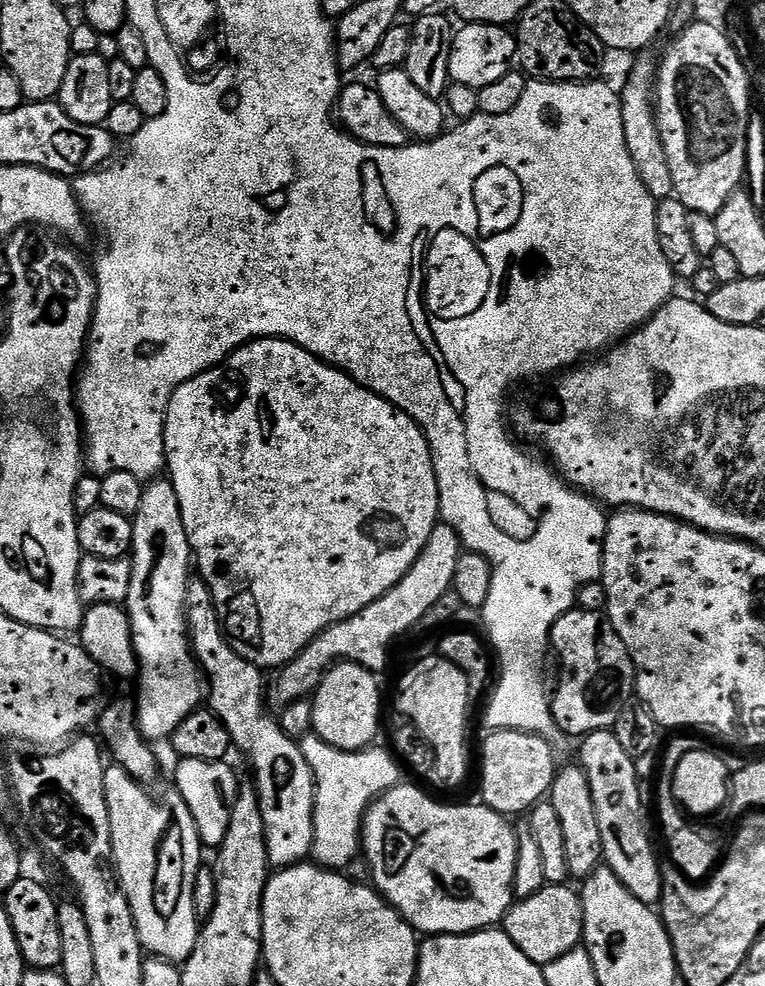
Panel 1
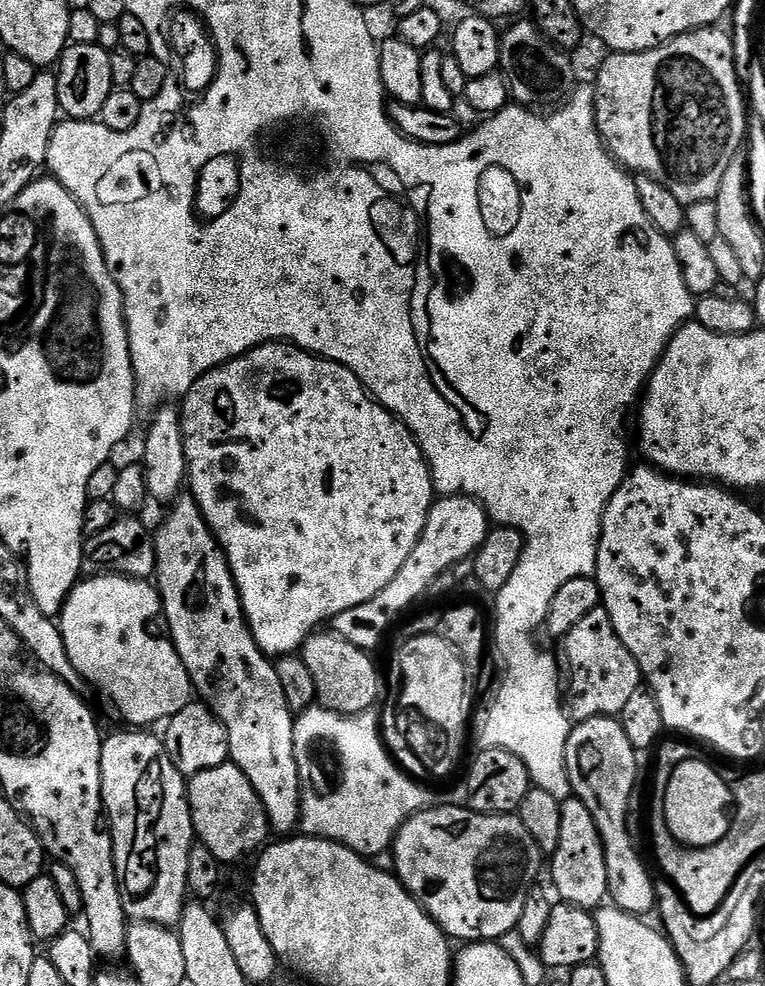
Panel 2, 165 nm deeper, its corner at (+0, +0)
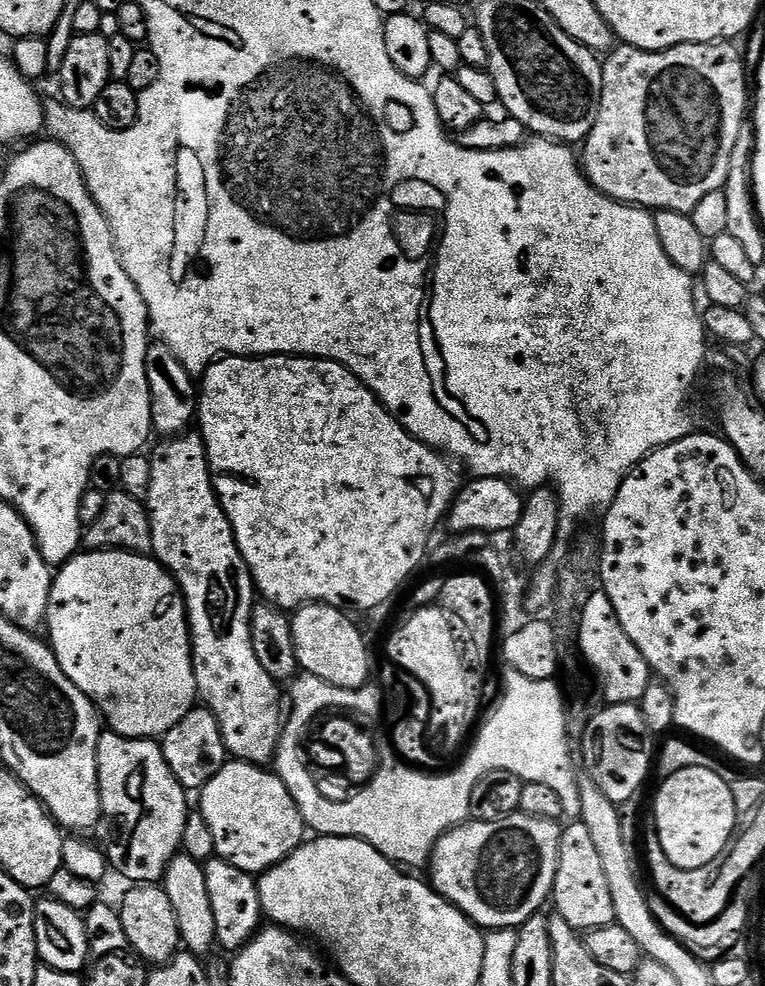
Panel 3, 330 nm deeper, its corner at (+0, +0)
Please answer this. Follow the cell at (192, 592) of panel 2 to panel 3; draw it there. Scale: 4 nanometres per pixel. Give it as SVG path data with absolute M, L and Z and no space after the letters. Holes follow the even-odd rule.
M188 430L159 442L150 452L152 469L146 501L152 527L151 555L176 580L184 596L199 699L218 718L229 757L271 765L280 746L286 712L280 709L281 685L262 670L250 642L252 575L216 497L199 431Z

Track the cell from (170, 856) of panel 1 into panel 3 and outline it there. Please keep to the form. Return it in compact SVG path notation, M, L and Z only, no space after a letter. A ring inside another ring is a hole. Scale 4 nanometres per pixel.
M108 730L101 735L96 757L100 811L103 823L108 823L109 865L136 886L163 881L168 863L181 851L182 830L190 811L186 790L174 778L163 747L155 739L127 740Z

